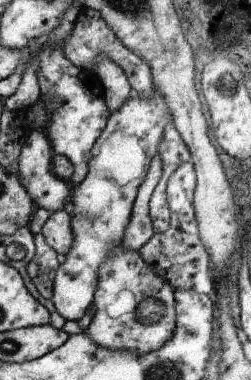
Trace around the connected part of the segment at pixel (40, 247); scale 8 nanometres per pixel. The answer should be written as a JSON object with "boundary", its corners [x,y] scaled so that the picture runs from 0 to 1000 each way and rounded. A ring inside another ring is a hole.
{"boundary":[[[167,613],[135,616],[143,674],[116,697],[116,718],[159,779],[203,787],[219,763],[223,716],[247,687],[243,668],[179,632]]]}

